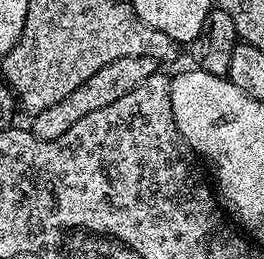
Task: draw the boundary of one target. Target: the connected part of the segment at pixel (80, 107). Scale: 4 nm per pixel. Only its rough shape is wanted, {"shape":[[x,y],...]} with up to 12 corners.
{"shape":[[118,57],[70,97],[31,116],[41,141],[157,74],[154,57]]}

